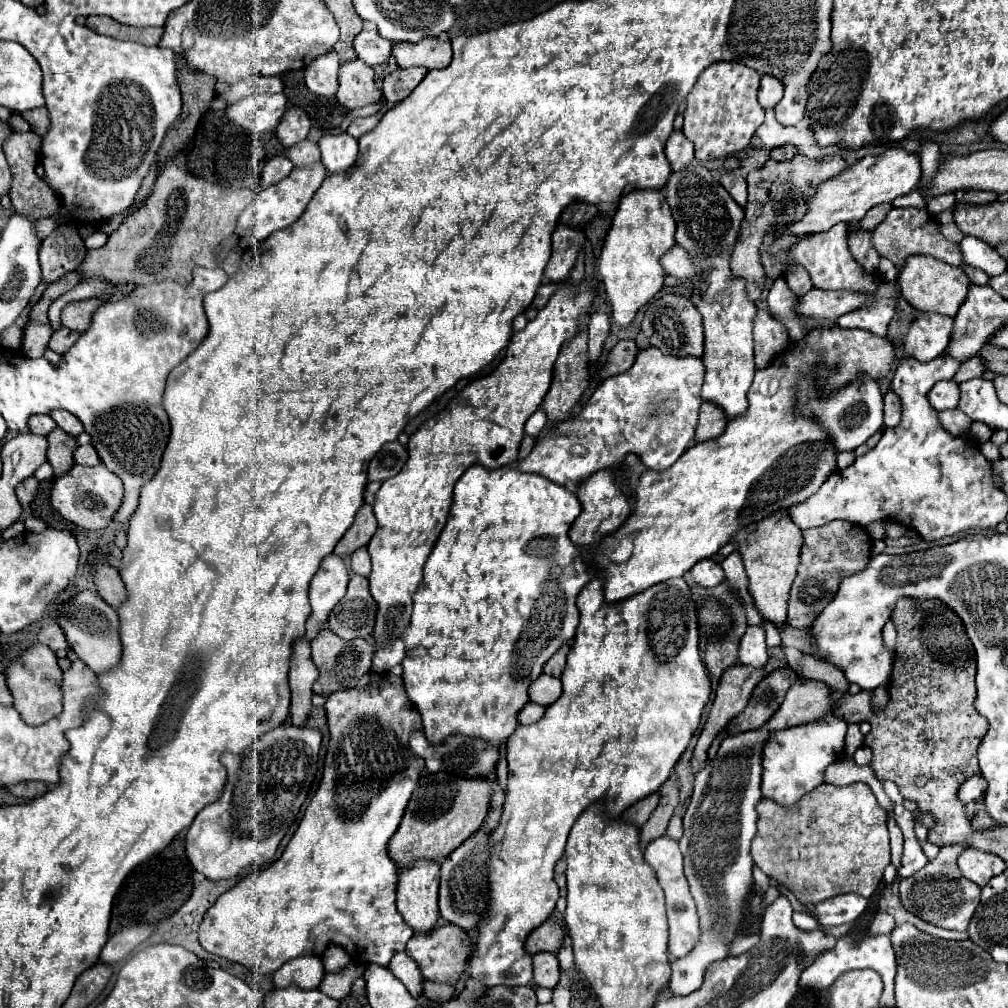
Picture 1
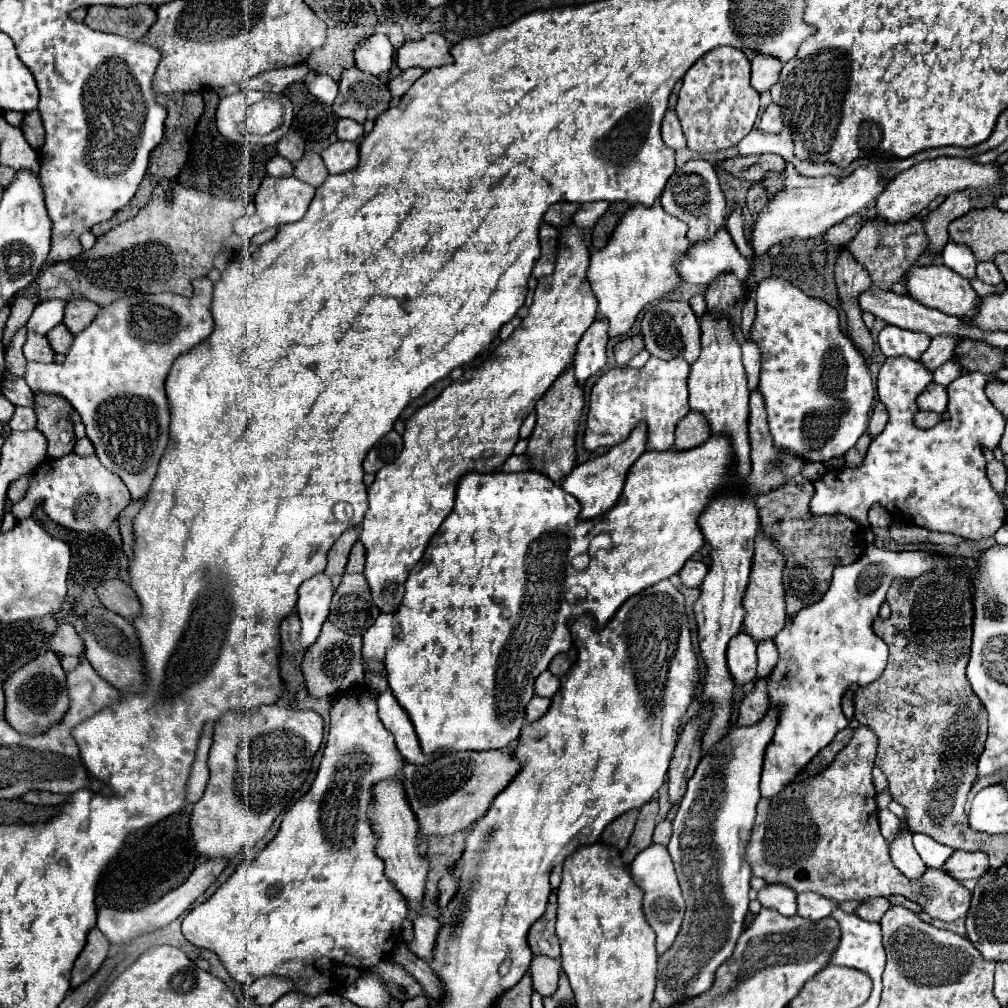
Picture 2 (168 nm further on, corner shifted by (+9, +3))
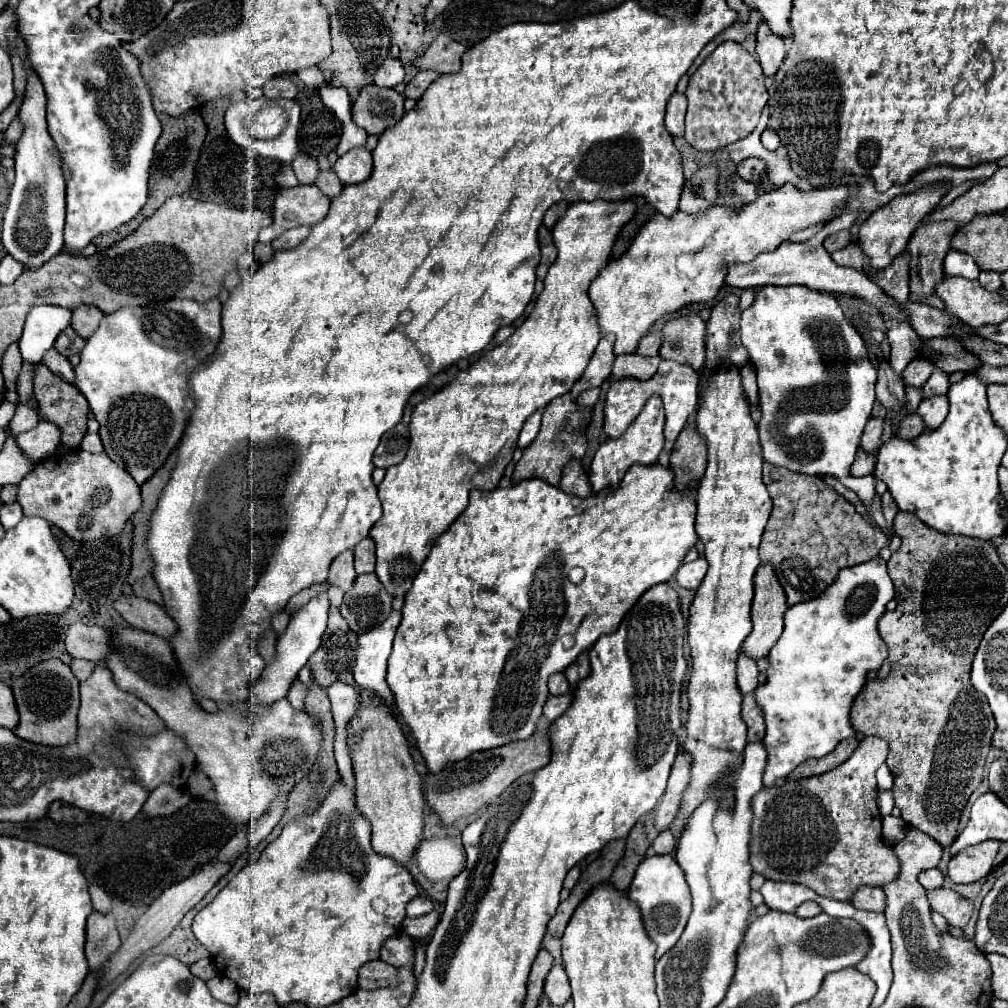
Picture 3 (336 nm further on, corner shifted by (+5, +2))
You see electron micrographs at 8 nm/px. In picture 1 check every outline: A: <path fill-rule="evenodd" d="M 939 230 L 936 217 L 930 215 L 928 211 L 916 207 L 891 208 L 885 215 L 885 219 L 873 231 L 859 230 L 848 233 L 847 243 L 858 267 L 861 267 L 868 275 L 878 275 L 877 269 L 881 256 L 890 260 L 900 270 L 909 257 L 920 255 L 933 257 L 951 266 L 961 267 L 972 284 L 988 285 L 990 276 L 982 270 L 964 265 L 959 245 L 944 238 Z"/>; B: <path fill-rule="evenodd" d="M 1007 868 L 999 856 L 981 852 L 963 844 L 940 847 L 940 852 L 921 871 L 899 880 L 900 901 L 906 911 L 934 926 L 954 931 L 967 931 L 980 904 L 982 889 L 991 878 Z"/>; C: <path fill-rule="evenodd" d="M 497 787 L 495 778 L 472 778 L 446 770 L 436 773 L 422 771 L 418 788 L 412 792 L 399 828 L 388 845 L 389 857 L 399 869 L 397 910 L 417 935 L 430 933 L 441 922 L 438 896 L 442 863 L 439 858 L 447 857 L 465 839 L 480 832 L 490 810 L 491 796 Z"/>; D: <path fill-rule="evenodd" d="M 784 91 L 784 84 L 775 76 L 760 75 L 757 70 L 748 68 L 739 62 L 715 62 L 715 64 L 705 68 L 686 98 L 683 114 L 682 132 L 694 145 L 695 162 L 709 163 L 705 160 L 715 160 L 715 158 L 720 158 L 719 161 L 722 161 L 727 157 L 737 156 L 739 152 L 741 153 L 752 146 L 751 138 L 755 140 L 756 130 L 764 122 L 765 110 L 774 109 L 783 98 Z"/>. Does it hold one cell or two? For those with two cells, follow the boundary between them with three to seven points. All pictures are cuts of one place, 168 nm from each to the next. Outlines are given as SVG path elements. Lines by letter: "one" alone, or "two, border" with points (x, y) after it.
A: two, border (872, 231), (870, 240), (879, 256)
B: two, border (965, 846), (958, 855), (957, 867), (966, 879), (974, 882), (981, 889)
C: two, border (437, 861), (424, 858), (416, 859), (399, 870)
D: two, border (760, 75), (757, 99), (765, 109)

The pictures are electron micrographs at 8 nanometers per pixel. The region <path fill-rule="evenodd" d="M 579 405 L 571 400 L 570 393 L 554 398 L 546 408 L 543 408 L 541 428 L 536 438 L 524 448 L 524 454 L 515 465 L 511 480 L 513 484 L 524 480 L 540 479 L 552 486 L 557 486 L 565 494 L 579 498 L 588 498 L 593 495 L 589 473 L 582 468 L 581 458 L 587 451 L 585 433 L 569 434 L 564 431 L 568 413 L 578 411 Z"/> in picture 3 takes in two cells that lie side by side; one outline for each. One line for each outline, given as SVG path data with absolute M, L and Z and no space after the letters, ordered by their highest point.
M570 393L554 398L546 408L543 408L541 428L536 438L524 448L524 454L515 465L511 480L513 484L524 480L540 479L552 486L560 483L562 468L572 459L581 459L587 451L587 440L585 433L569 434L564 431L568 413L578 411L579 405L571 400Z
M572 459L562 468L560 483L557 487L565 494L579 498L588 498L593 495L589 473L582 468L581 459Z

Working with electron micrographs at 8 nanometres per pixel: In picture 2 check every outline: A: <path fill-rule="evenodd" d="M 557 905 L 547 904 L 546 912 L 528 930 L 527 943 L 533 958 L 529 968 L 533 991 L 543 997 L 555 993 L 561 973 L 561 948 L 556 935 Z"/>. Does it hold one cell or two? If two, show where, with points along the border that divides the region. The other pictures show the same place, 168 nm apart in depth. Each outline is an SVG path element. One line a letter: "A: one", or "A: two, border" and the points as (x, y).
A: two, border (533, 956), (545, 954), (559, 959)

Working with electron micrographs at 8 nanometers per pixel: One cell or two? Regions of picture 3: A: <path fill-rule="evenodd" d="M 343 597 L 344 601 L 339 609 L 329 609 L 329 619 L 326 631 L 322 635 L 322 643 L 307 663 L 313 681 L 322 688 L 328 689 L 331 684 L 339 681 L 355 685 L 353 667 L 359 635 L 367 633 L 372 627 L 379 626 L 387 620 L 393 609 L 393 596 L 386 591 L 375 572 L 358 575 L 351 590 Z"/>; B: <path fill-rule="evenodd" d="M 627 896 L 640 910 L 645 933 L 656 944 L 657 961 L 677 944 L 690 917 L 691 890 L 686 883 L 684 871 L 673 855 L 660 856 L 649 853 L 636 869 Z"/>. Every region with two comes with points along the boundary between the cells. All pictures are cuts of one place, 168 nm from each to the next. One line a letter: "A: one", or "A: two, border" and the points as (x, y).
A: two, border (339, 609), (338, 611), (348, 626), (358, 635)
B: one

